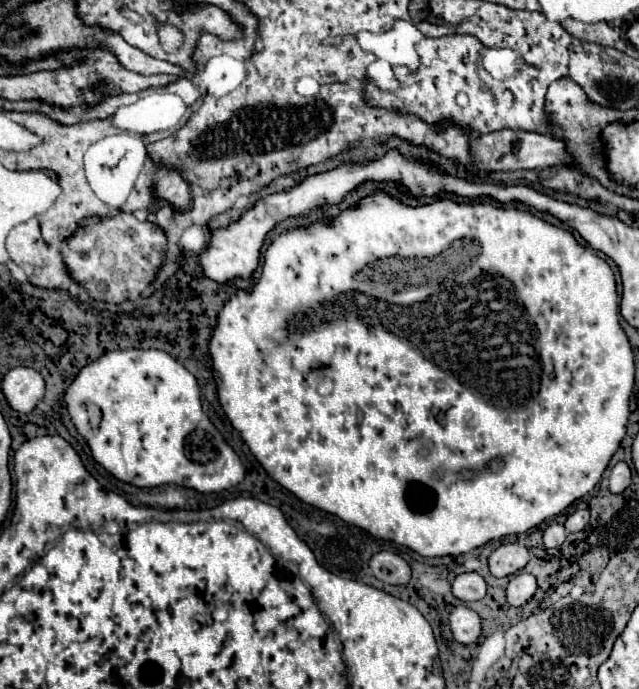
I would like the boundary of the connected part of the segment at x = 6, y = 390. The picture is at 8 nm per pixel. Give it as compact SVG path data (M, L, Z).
M17 366L5 374L1 390L13 410L31 412L45 394L45 380L33 368Z

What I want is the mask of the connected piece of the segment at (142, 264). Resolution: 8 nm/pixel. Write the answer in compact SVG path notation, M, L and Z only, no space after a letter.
M121 212L113 218L87 220L73 236L63 242L63 256L71 276L81 282L89 296L105 302L135 300L149 286L165 258L165 234L161 228L139 220L135 214Z

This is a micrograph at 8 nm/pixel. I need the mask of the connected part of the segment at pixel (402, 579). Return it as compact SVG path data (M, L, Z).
M377 552L369 560L371 574L385 584L407 584L411 578L409 564L393 552Z

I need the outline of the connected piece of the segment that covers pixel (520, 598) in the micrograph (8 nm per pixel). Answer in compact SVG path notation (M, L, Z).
M517 572L507 586L507 602L511 606L523 606L537 592L537 580L533 574Z

